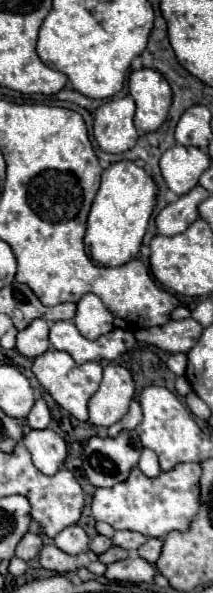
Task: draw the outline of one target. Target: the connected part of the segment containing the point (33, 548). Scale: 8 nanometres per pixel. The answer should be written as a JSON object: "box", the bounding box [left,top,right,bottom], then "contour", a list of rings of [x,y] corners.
{"box":[16,532,42,560],"contour":[[[28,532],[20,540],[20,544],[16,546],[16,556],[22,558],[22,560],[32,560],[32,558],[38,556],[40,548],[42,548],[42,538],[38,534],[34,534],[34,532]]]}

